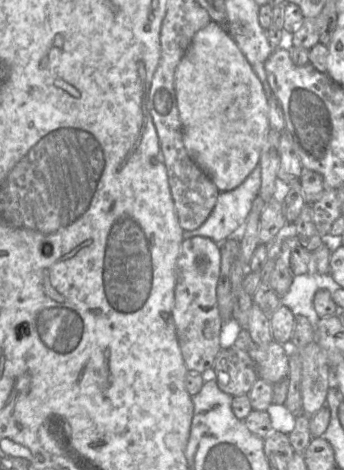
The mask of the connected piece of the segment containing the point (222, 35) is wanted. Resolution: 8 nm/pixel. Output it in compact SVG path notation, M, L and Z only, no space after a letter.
M211 19L210 23L199 30L193 37L188 50L176 67L174 84L180 119L182 123L183 142L189 156L209 176L212 182L216 185L218 191L229 191L234 189L245 180L254 167L259 163L260 152L270 130L268 118L268 97L264 92L261 81L226 29Z

